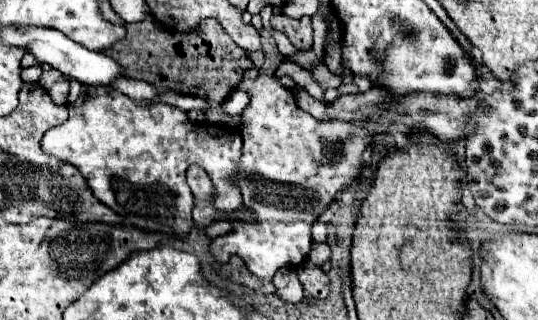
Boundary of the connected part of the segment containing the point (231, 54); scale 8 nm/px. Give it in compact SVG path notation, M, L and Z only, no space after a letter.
M147 16L143 22L129 24L127 30L129 34L123 42L117 42L109 50L103 50L115 62L125 66L127 78L145 80L157 86L159 90L173 90L173 92L205 98L211 106L205 112L207 122L211 124L223 124L233 128L235 124L241 122L239 116L235 118L225 116L221 112L221 104L241 82L243 70L253 68L253 62L247 58L245 50L233 44L233 40L223 32L223 28L215 20L203 20L197 32L177 34L177 32L163 30L153 16Z

